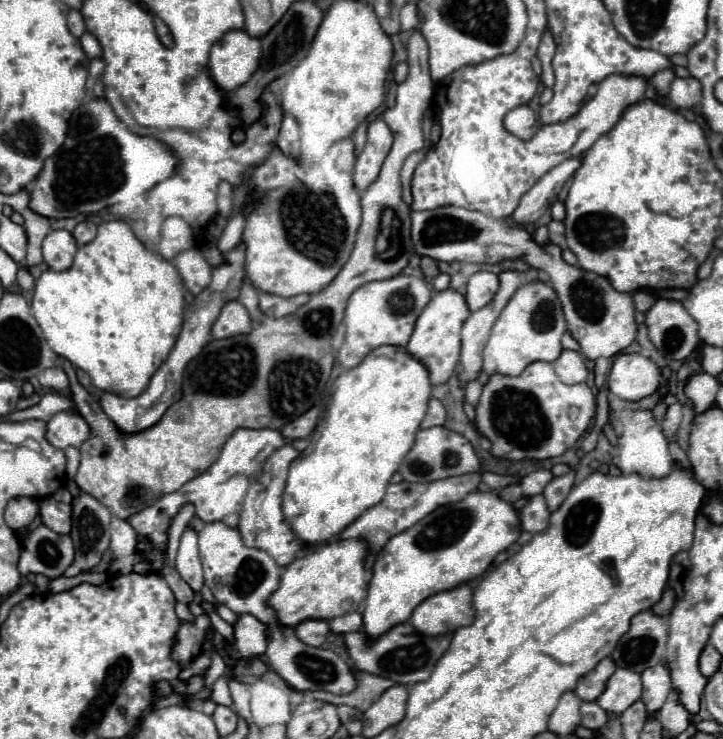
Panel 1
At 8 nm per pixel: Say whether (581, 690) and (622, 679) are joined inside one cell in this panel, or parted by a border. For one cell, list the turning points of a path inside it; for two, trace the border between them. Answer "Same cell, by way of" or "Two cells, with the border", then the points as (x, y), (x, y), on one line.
Two cells, with the border (596, 702), (597, 698), (599, 698), (599, 696), (601, 696), (601, 694), (605, 691), (609, 678), (613, 676), (615, 670), (617, 670), (618, 667)

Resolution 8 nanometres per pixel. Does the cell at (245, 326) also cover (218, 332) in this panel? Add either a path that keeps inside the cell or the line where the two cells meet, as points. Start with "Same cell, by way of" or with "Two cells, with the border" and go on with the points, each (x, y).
Same cell, by way of (220, 322)

